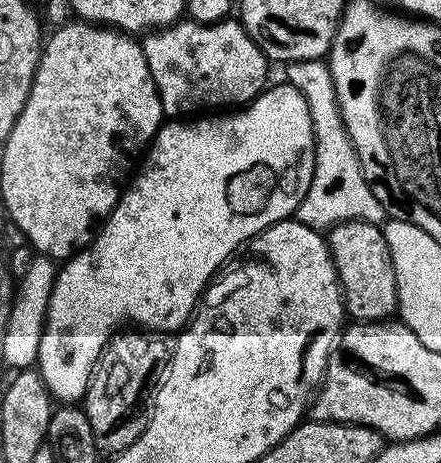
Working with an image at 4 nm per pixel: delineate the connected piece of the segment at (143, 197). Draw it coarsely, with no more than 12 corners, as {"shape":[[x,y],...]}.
{"shape":[[294,84],[167,120],[58,267],[38,372],[86,395],[122,322],[182,331],[298,211]]}

